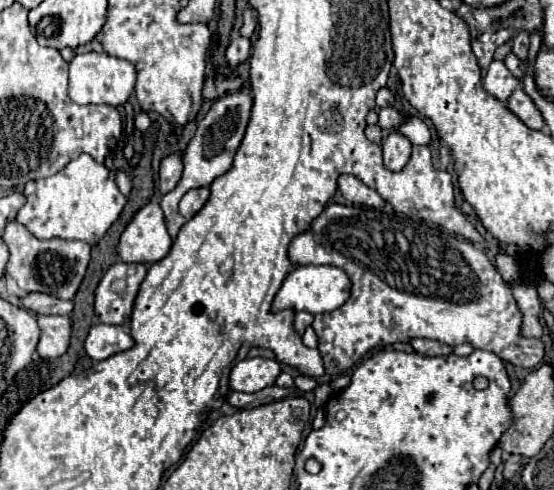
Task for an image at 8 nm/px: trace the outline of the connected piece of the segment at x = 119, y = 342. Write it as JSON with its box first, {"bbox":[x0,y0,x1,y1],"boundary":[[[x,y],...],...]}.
{"bbox":[84,324,134,360],"boundary":[[[96,324],[90,328],[90,334],[84,342],[86,354],[92,360],[106,360],[112,354],[124,352],[134,346],[134,340],[124,328],[120,326],[108,326],[108,324]]]}

